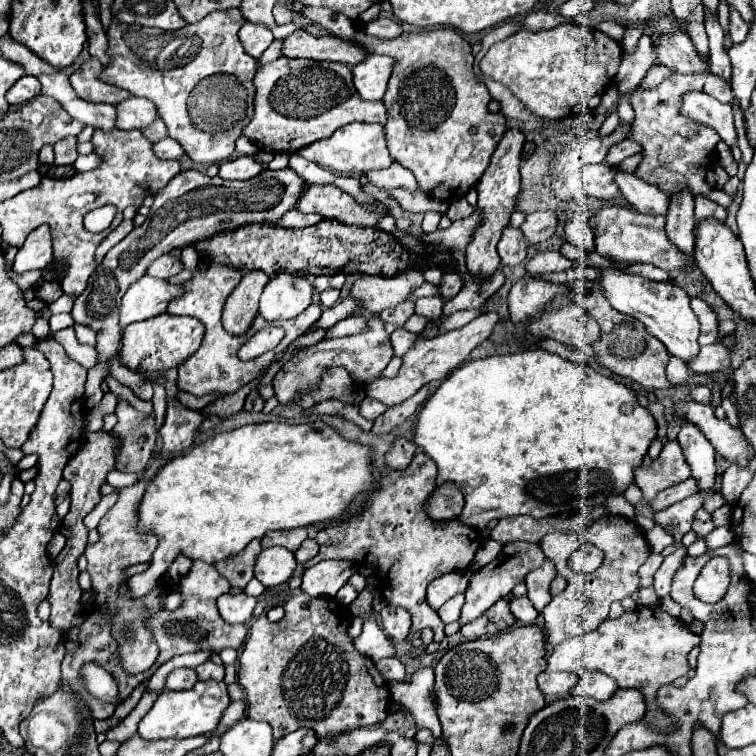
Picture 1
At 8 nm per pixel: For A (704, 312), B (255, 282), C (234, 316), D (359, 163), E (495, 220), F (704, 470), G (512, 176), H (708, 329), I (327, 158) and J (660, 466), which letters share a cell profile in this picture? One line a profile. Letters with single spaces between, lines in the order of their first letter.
A H
B C
D I
E G
F
J

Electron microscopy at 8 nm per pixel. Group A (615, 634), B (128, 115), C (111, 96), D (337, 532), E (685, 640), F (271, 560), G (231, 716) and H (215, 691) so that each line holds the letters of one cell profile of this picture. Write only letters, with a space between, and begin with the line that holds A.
A E
B
C
D
F
G
H

